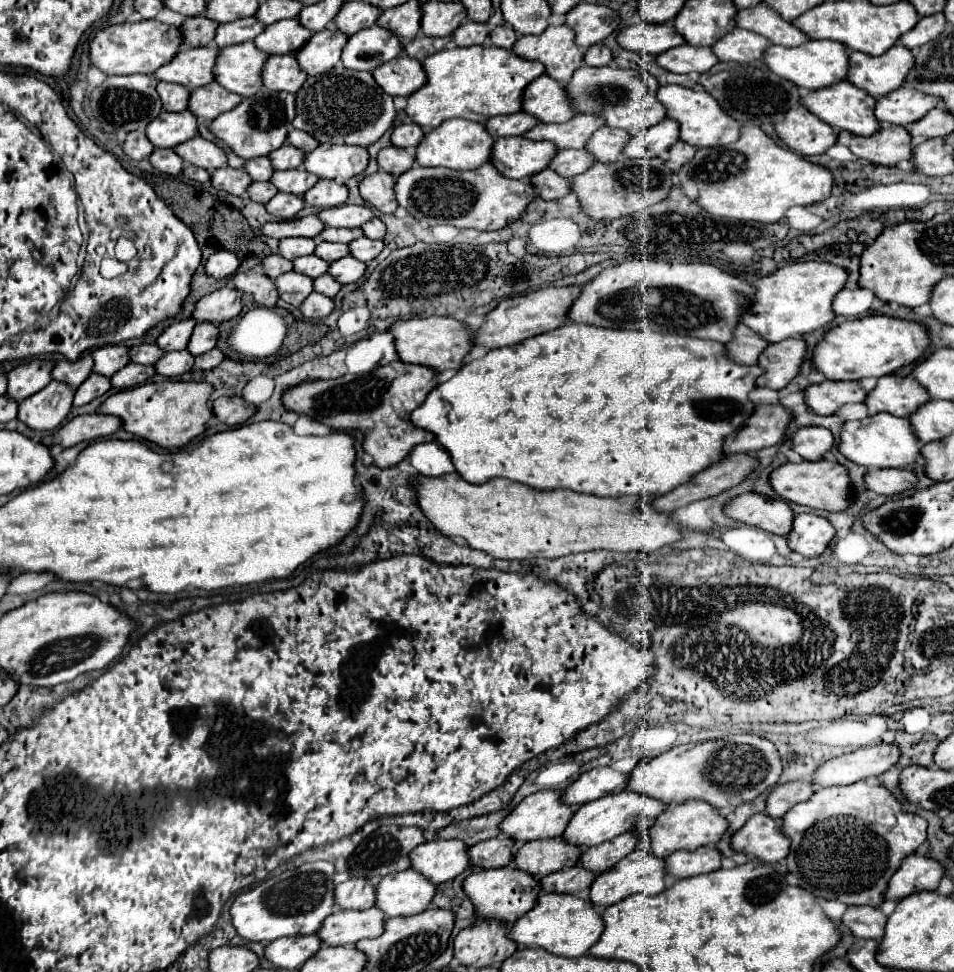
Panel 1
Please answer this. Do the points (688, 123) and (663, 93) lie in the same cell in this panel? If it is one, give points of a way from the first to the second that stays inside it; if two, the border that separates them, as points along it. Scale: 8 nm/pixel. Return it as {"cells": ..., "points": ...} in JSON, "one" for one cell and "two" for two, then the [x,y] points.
{"cells":"one","points":[[679,107]]}

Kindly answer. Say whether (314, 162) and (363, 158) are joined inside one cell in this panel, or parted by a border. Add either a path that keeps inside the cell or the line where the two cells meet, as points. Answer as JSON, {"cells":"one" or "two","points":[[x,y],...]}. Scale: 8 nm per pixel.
{"cells":"one","points":[[332,163],[354,152]]}

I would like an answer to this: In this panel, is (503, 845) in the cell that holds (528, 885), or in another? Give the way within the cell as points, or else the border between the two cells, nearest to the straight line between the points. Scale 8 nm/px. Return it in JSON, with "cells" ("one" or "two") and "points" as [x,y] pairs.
{"cells":"two","points":[[480,870],[492,868],[498,869],[499,867],[506,867],[507,865],[511,864]]}

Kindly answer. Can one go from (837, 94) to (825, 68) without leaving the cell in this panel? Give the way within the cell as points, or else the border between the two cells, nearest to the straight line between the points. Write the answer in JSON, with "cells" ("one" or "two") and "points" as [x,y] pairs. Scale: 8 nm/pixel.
{"cells":"two","points":[[811,91],[815,91],[815,89],[824,89],[830,87],[831,85],[836,85],[839,84],[841,81],[846,80]]}

